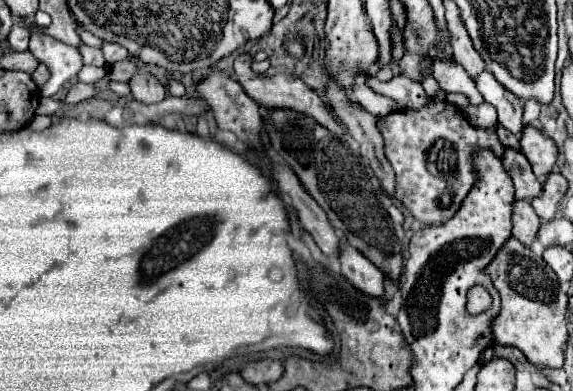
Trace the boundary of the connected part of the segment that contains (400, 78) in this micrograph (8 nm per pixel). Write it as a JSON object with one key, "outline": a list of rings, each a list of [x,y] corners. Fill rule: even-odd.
{"outline":[[[397,73],[391,81],[381,83],[373,75],[369,79],[369,87],[373,87],[377,93],[387,95],[399,103],[403,109],[419,109],[427,101],[427,95],[419,81],[413,81],[401,73]]]}

